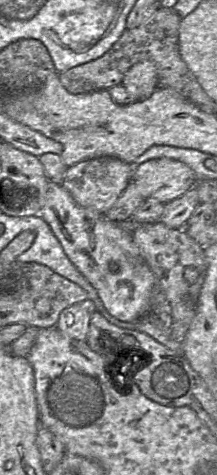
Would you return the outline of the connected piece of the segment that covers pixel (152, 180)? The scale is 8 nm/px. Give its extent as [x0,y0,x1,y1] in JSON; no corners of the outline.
[131,158,197,204]

